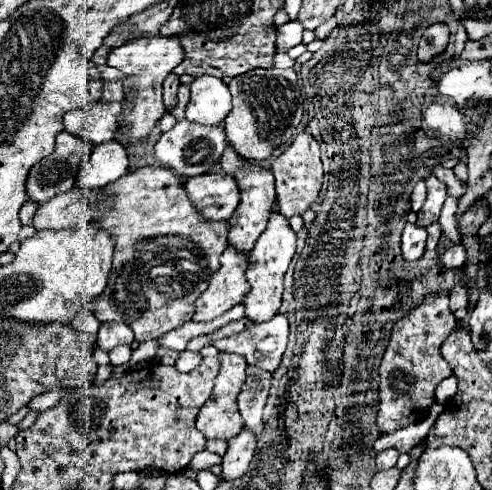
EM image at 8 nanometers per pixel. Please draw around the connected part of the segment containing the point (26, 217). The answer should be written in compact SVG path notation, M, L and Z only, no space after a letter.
M27 200L27 202L21 206L19 218L21 218L21 224L23 224L23 226L33 224L33 214L35 214L35 210L37 210L37 204L33 204L31 200Z

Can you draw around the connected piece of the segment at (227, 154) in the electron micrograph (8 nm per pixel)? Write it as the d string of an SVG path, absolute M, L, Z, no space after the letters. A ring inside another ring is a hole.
M227 146L219 162L221 162L221 166L223 166L225 174L233 174L233 172L235 172L235 168L237 168L237 164L239 164L239 160L241 160L241 158L239 158L239 154L237 154L231 146Z

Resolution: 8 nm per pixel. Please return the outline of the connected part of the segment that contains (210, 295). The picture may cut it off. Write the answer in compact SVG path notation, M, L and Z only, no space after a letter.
M231 244L225 248L221 254L221 268L211 276L209 288L195 300L193 322L211 322L243 302L245 292L249 292L249 282L245 280L249 264L249 254L237 252Z

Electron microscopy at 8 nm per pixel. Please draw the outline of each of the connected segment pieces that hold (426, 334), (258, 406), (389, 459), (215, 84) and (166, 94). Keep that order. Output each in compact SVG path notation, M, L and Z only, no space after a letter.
M447 294L427 296L417 310L395 322L389 346L379 366L377 428L381 434L393 434L399 428L405 428L427 416L427 408L435 402L435 386L451 374L451 368L443 360L439 348L455 326L457 320L449 310Z
M247 366L247 380L243 384L241 396L237 398L239 402L239 412L243 416L243 428L259 436L265 428L263 424L263 406L269 394L271 386L271 374L257 368L257 366Z
M387 448L387 450L379 452L379 454L377 454L377 458L375 458L375 466L377 466L377 470L393 468L393 466L395 466L395 462L397 462L397 456L399 456L399 452L397 452L395 448Z
M213 76L195 78L191 84L191 100L187 104L187 120L197 124L219 124L231 110L231 94L227 84Z
M169 74L163 82L163 102L165 102L165 108L173 108L175 104L175 96L177 96L177 88L179 88L179 76L177 74Z

